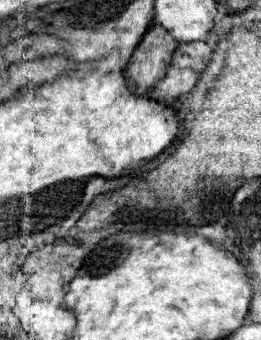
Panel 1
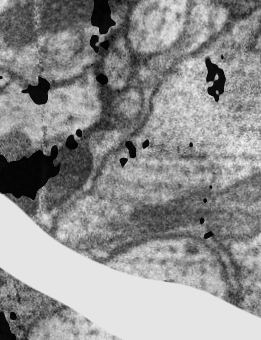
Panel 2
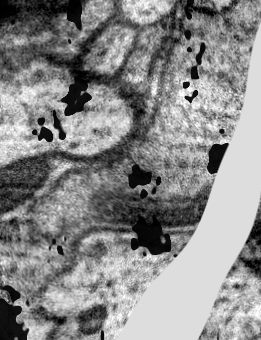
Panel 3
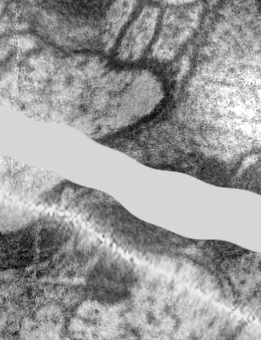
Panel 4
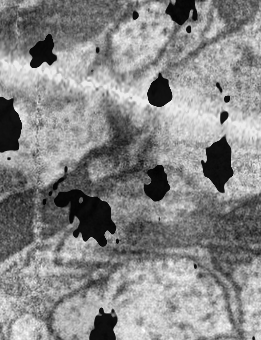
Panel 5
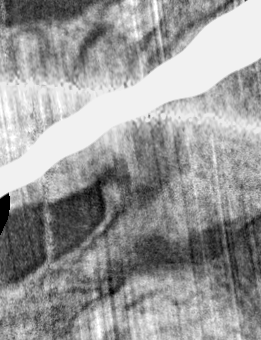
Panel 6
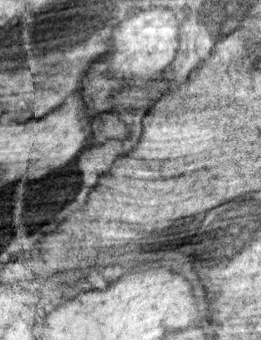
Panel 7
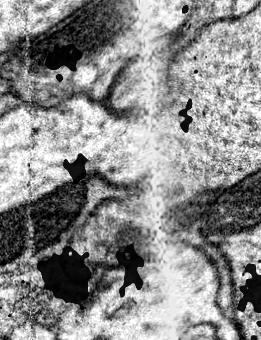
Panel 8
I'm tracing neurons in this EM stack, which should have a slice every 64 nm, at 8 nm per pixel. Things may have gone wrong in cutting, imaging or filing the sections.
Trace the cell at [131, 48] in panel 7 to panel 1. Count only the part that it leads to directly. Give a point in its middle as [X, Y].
[186, 10]

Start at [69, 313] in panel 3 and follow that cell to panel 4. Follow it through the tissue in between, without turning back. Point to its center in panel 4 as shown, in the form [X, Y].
[158, 331]

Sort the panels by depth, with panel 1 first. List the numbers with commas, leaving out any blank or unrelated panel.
1, 4, 3, 8, 6, 5, 2, 7

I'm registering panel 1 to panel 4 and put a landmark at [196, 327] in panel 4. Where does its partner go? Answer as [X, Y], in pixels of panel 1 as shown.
[179, 298]

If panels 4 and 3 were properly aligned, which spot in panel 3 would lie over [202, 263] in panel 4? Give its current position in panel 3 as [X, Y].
[257, 259]

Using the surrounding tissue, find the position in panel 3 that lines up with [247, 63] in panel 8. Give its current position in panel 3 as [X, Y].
[220, 64]

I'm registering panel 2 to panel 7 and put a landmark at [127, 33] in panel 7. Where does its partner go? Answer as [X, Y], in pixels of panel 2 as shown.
[136, 14]

